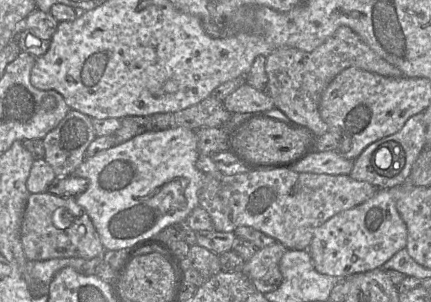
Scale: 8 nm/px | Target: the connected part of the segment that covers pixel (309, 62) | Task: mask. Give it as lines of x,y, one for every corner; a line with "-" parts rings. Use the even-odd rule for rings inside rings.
341,26
324,43
310,52
284,47
267,56
268,94
292,121
305,127
312,138
329,131
320,115
322,95
334,78
344,69
357,67
385,77
402,77
403,73
377,55
350,27

